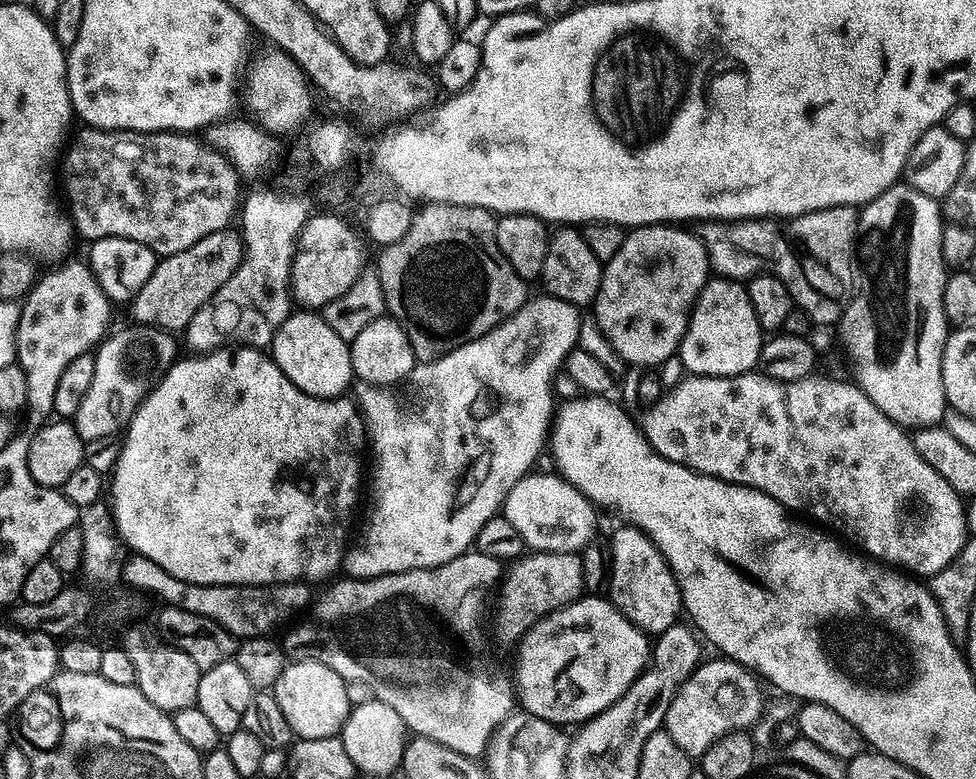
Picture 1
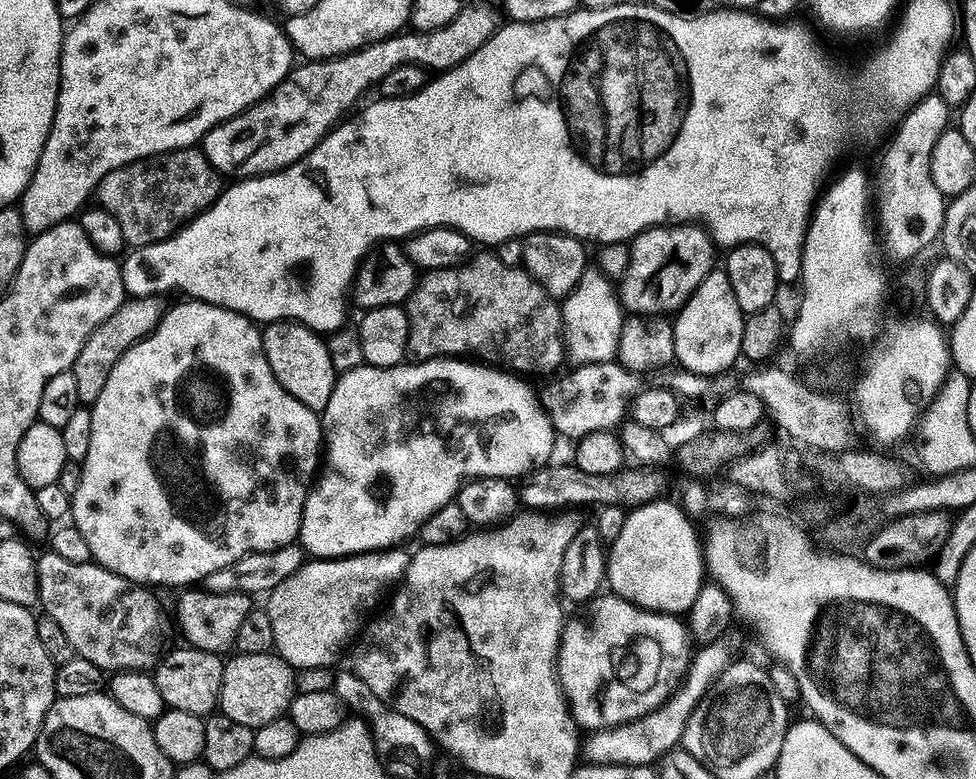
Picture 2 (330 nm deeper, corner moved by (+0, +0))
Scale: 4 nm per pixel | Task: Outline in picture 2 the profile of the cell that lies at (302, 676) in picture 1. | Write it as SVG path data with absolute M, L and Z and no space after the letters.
M263 652L262 654L246 654L245 656L236 654L233 655L233 657L232 661L229 659L224 665L224 673L222 674L222 690L220 691L220 702L218 705L219 711L223 713L223 715L234 718L236 722L242 722L254 730L260 728L266 722L270 722L274 718L285 715L288 711L288 705L292 703L294 695L294 669L292 669L291 666L288 665L288 663L285 662L285 660L278 654L273 654L272 652Z

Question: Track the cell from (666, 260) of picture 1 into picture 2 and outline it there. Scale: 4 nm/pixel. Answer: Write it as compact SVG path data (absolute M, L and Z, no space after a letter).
M692 222L644 229L630 241L630 262L618 281L621 305L638 316L664 316L679 312L702 278L713 272L712 248L712 237L703 227Z

